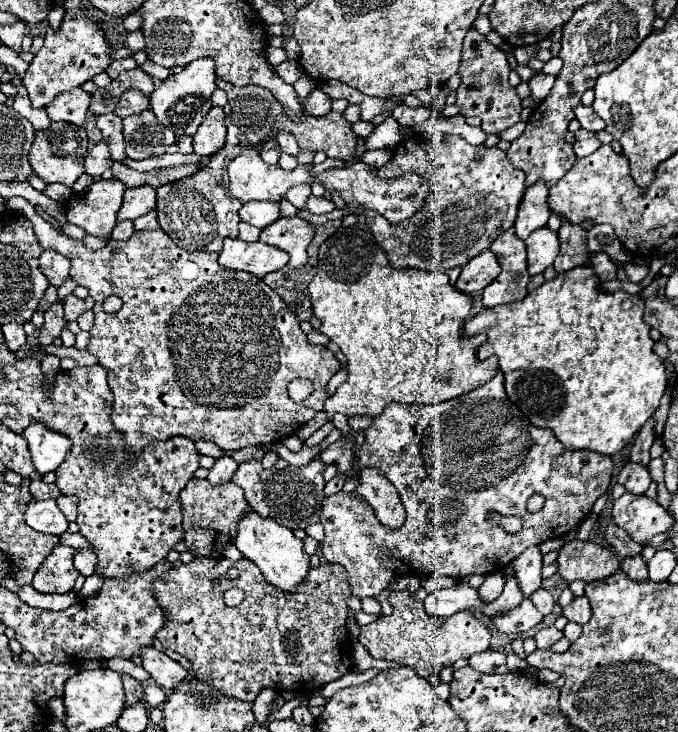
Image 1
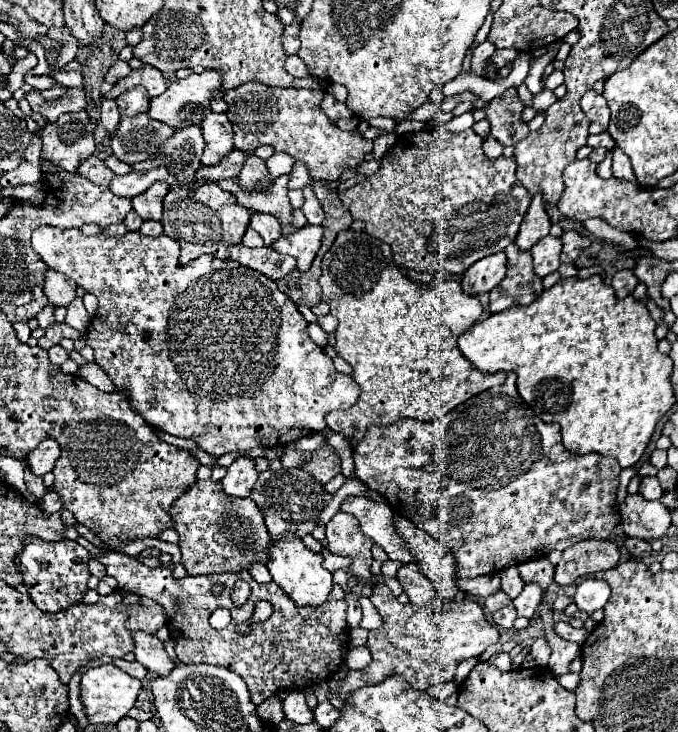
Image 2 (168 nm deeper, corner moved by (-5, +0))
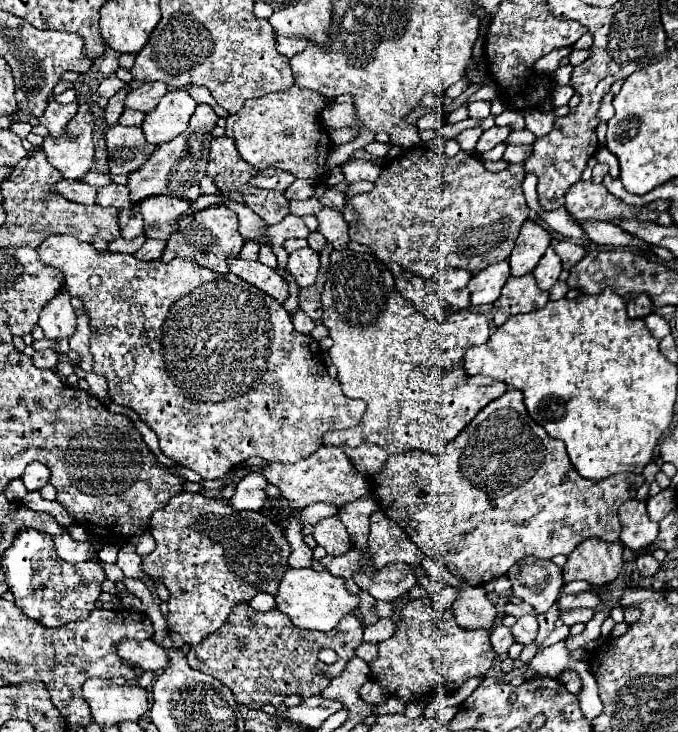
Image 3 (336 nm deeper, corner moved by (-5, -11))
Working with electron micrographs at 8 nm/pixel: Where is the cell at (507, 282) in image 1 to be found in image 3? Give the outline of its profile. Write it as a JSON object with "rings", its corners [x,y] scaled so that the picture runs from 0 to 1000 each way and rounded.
{"rings":[[[774,374],[768,380],[754,377],[742,391],[739,404],[727,415],[727,440],[730,445],[739,445],[754,432],[795,423],[807,413],[810,413],[810,399],[792,393],[786,374]]]}

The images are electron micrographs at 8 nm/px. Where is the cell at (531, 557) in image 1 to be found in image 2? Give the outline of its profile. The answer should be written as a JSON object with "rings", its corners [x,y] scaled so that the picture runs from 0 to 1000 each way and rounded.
{"rings":[[[786,796],[774,799],[771,807],[765,810],[765,816],[757,818],[757,827],[760,827],[760,832],[763,832],[763,840],[783,846],[783,843],[789,840],[792,827],[795,827],[798,818],[801,818],[801,810],[804,810],[804,807],[801,807],[795,799],[786,799]]]}

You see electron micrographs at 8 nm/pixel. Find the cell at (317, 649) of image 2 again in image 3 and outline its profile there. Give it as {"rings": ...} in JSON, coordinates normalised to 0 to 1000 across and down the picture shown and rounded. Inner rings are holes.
{"rings":[[[353,825],[344,831],[326,863],[317,863],[299,880],[279,885],[276,904],[285,915],[302,918],[338,937],[350,962],[382,970],[397,962],[406,948],[438,948],[444,954],[471,951],[485,937],[488,926],[506,921],[512,904],[524,896],[524,885],[532,877],[535,858],[524,842],[509,842],[491,863],[456,863],[435,858],[426,842],[409,831],[397,836],[376,836],[364,825]],[[476,885],[497,891],[500,899],[494,907],[482,910],[468,899],[471,888]]]}

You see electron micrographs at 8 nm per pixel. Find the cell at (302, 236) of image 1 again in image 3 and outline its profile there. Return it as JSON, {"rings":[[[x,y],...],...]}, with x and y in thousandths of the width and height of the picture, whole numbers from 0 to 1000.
{"rings":[[[456,336],[426,347],[423,372],[435,380],[441,393],[462,391],[468,372],[471,372],[471,347],[465,342],[459,342]]]}

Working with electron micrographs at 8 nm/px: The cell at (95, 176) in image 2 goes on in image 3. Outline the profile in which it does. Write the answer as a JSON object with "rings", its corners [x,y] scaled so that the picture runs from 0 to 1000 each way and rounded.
{"rings":[[[96,243],[78,257],[81,257],[81,265],[90,265],[96,273],[114,276],[114,279],[137,279],[143,265],[143,257],[119,251],[117,246],[96,246]]]}

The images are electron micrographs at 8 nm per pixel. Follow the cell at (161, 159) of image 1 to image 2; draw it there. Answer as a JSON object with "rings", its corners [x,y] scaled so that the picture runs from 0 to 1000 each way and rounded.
{"rings":[[[167,212],[155,217],[155,225],[161,225],[161,231],[173,239],[184,239],[184,236],[196,234],[196,225],[184,225],[181,220],[173,220],[173,214],[167,214]]]}

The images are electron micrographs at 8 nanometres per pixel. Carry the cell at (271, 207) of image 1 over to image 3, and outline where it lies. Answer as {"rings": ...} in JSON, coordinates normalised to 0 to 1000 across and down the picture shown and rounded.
{"rings":[[[385,336],[385,342],[382,342],[382,358],[391,361],[391,363],[397,363],[397,366],[403,366],[403,369],[409,366],[409,352],[400,344],[397,336]]]}

